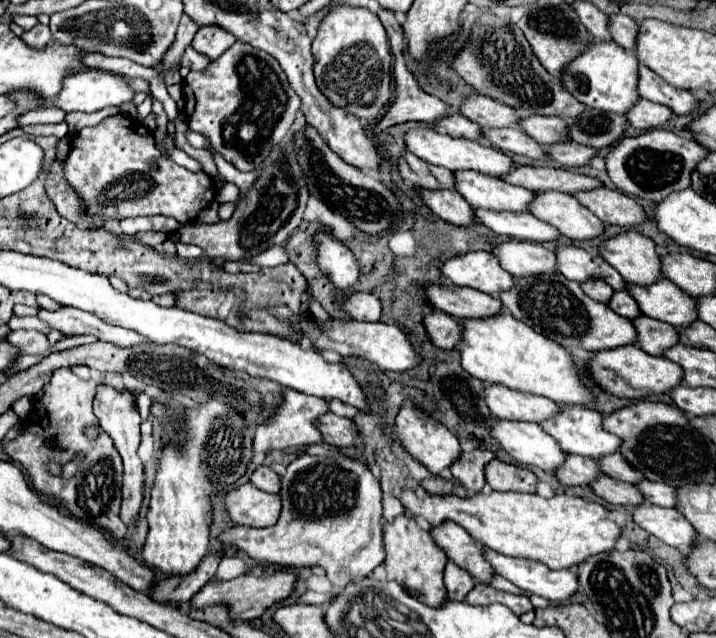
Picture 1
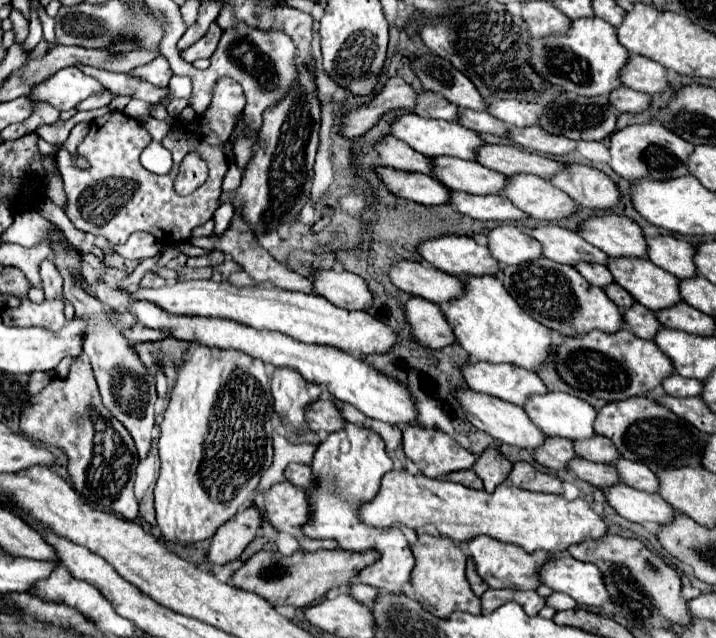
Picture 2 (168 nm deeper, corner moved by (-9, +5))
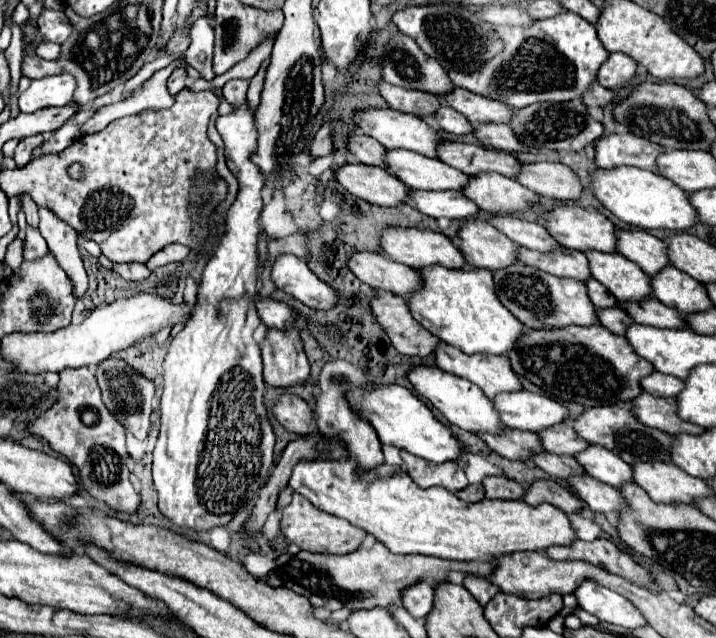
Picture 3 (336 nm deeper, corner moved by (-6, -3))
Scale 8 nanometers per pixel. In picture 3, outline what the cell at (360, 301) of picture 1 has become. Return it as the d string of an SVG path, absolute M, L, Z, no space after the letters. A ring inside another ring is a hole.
M284 254L272 268L274 284L298 298L312 310L328 310L336 306L336 288L320 282L320 278L308 268L308 264L292 254Z

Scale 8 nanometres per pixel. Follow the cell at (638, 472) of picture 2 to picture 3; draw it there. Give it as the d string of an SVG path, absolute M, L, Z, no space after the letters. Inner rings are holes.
M592 444L584 452L576 454L576 460L586 468L586 472L592 478L604 484L610 484L614 488L622 488L624 484L634 482L632 468L624 460L620 460L616 454L612 454L610 450L598 444Z

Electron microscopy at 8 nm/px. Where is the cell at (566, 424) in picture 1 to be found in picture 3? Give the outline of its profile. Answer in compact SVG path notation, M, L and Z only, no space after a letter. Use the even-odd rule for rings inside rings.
M528 390L498 394L494 398L494 406L508 428L528 430L536 434L542 432L544 428L568 422L570 414L570 410L558 404L556 400Z

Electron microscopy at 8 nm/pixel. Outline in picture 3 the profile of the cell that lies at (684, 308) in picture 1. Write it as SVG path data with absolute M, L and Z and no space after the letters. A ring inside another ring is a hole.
M586 252L592 276L602 282L618 302L642 302L652 296L650 276L622 254Z

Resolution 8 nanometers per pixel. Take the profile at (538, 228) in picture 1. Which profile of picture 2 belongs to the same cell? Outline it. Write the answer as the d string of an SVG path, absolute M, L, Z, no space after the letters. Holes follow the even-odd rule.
M449 192L449 204L455 206L457 212L477 218L477 220L499 220L499 222L515 222L527 218L527 214L519 212L509 200L497 194L469 194L469 192Z

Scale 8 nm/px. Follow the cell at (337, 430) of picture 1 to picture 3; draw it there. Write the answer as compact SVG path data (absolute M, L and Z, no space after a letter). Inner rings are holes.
M282 394L274 406L274 414L278 422L298 436L310 434L310 424L314 422L314 412L310 404L294 394Z

